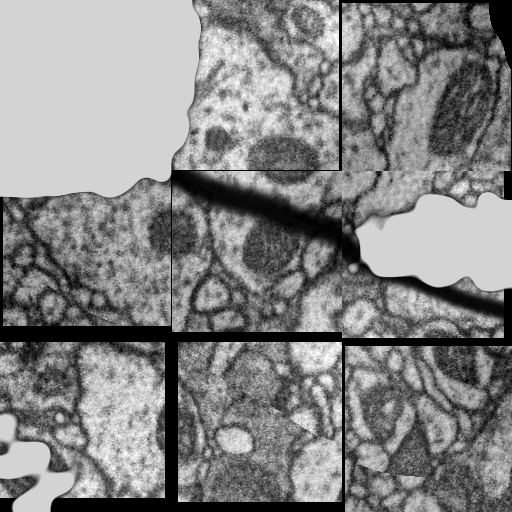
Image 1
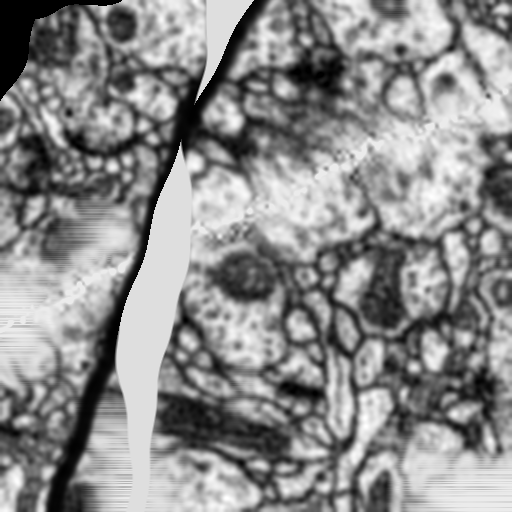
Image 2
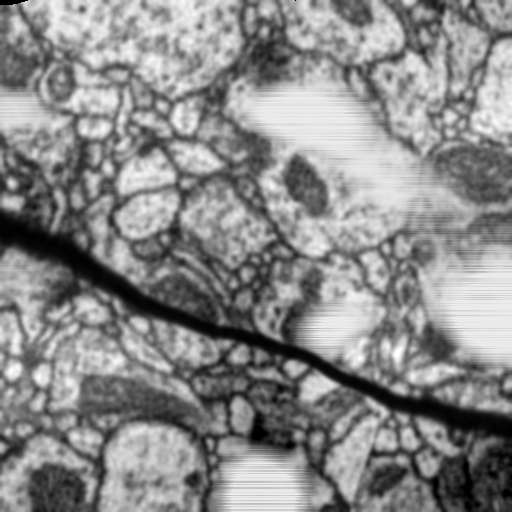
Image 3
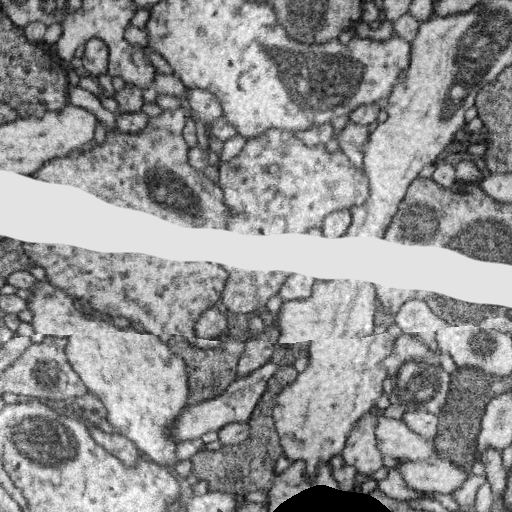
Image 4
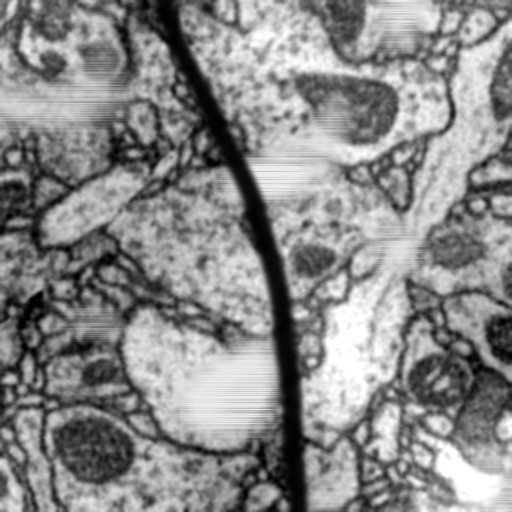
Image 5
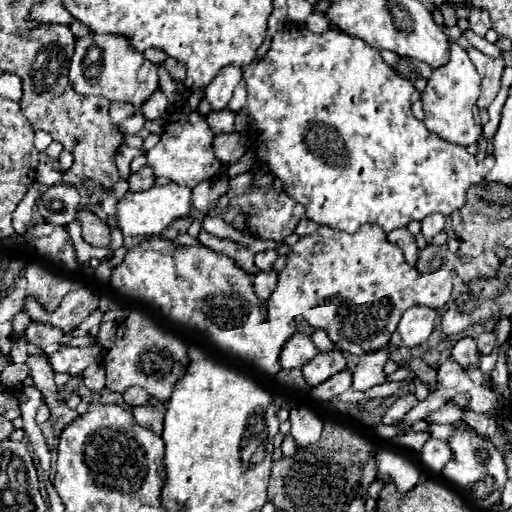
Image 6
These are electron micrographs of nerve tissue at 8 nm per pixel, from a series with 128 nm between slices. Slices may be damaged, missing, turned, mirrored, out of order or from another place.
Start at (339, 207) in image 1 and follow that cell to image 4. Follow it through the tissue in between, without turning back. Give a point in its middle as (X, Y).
(368, 115)

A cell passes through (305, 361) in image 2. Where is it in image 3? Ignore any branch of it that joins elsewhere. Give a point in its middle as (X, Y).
(241, 356)

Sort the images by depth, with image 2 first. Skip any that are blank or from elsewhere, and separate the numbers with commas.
2, 3, 6, 1, 5, 4

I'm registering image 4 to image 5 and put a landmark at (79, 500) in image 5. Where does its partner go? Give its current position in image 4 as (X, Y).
(36, 495)

